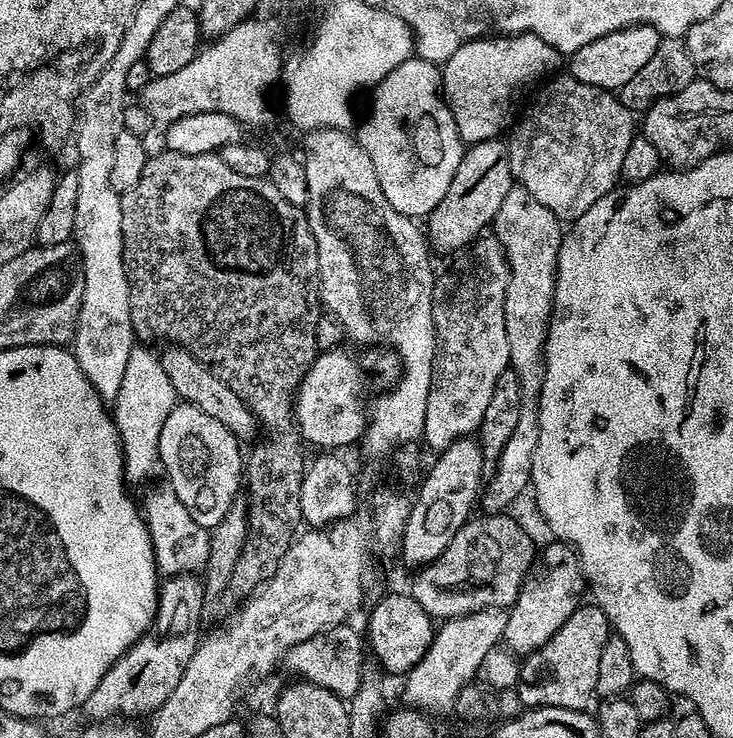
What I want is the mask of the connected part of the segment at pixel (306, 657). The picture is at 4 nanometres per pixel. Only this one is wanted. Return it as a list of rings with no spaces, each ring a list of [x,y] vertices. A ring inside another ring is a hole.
[[[347,623],[335,625],[325,631],[314,634],[310,638],[306,638],[304,642],[298,642],[288,651],[286,657],[286,665],[301,680],[308,680],[311,684],[322,686],[326,690],[330,690],[334,695],[341,698],[350,698],[357,690],[365,675],[364,669],[364,652],[366,656],[366,648],[362,643],[362,636],[355,632],[354,629],[348,628]]]

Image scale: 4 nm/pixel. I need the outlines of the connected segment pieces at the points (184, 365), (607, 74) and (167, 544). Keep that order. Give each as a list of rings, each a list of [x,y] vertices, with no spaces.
[[[168,346],[165,349],[165,352],[159,353],[162,370],[166,370],[166,378],[170,378],[170,386],[174,386],[177,397],[185,404],[198,406],[198,410],[203,410],[205,414],[210,414],[210,418],[222,422],[222,426],[226,426],[226,430],[230,430],[230,434],[234,434],[237,440],[255,441],[256,428],[258,432],[256,415],[248,409],[246,402],[242,402],[242,398],[238,398],[238,394],[234,394],[234,390],[230,390],[230,386],[226,386],[226,382],[222,382],[220,375],[194,358],[190,350],[179,346]]]
[[[631,24],[628,28],[614,30],[582,46],[576,52],[571,53],[572,60],[566,64],[567,75],[572,76],[578,82],[586,82],[586,86],[594,86],[601,90],[619,90],[646,66],[646,62],[658,50],[662,37],[660,32],[649,24]]]
[[[156,482],[151,487],[153,488],[144,496],[144,504],[142,500],[142,515],[152,539],[157,573],[164,578],[199,573],[207,562],[210,551],[209,529],[194,522],[190,510],[182,506],[182,501],[178,499],[178,494],[174,494],[171,484]]]

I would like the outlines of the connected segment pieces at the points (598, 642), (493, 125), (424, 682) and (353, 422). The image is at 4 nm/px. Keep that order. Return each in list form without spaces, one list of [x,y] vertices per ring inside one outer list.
[[[595,602],[581,603],[574,614],[558,626],[554,638],[523,657],[518,687],[524,705],[529,708],[562,706],[587,709],[588,703],[596,696],[598,662],[609,635],[610,625],[604,611]]]
[[[533,32],[493,34],[485,36],[482,40],[471,40],[458,46],[458,50],[454,50],[454,54],[450,54],[450,58],[442,65],[442,95],[454,118],[454,126],[461,141],[471,146],[483,140],[497,139],[509,127],[508,115],[512,112],[512,103],[515,102],[516,95],[527,84],[551,77],[557,71],[555,68],[559,66],[560,60],[562,64],[560,51],[550,46],[550,42],[542,42],[542,38],[538,38]]]
[[[483,608],[443,621],[435,629],[426,654],[403,677],[403,703],[429,714],[451,713],[456,706],[458,690],[477,679],[482,658],[486,658],[486,654],[490,654],[490,650],[497,648],[503,641],[507,617],[508,613],[503,608]]]
[[[344,346],[321,351],[310,370],[306,370],[294,397],[294,419],[301,437],[309,445],[312,443],[314,447],[322,448],[318,450],[338,450],[334,448],[344,448],[355,440],[357,443],[366,427],[364,391],[368,388],[368,372],[376,376],[389,372],[392,378],[396,378],[402,371],[399,356],[392,354],[389,357],[387,364],[376,356],[368,356],[364,360],[364,369],[359,358],[347,352]]]

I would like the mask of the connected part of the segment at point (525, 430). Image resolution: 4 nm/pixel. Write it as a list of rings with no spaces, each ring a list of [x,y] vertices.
[[[513,186],[502,198],[502,204],[498,206],[498,212],[490,225],[491,235],[502,246],[504,257],[508,263],[508,285],[506,286],[506,298],[504,299],[504,313],[506,314],[506,343],[510,345],[510,358],[508,363],[511,371],[518,374],[522,402],[518,414],[518,426],[510,434],[506,446],[502,446],[502,454],[494,461],[496,468],[492,477],[487,477],[482,488],[482,495],[478,504],[485,513],[500,514],[519,498],[531,485],[532,471],[534,470],[534,450],[538,450],[538,401],[540,399],[540,387],[544,377],[544,337],[548,335],[548,320],[552,316],[552,295],[556,289],[556,258],[562,239],[562,222],[538,198],[534,198],[526,189]]]

